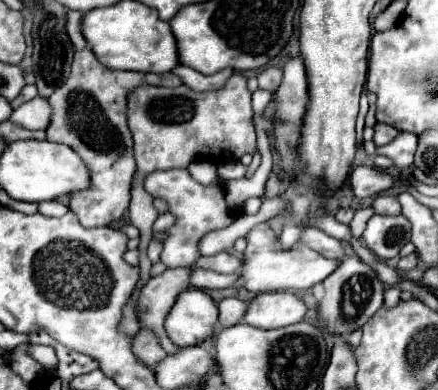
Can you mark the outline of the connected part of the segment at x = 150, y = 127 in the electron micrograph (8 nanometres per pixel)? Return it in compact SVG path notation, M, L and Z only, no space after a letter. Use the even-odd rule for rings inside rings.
M233 72L225 86L217 90L195 92L189 86L181 84L177 88L159 88L141 84L129 96L129 128L135 140L135 160L137 170L131 182L131 204L129 220L139 228L140 278L133 293L141 289L151 278L151 261L147 256L149 240L153 238L151 224L157 220L159 212L153 206L153 198L143 190L143 178L155 170L169 168L187 168L195 156L219 156L225 160L239 160L243 154L253 154L255 128L253 128L253 110L251 110L251 92L247 80L241 72Z

